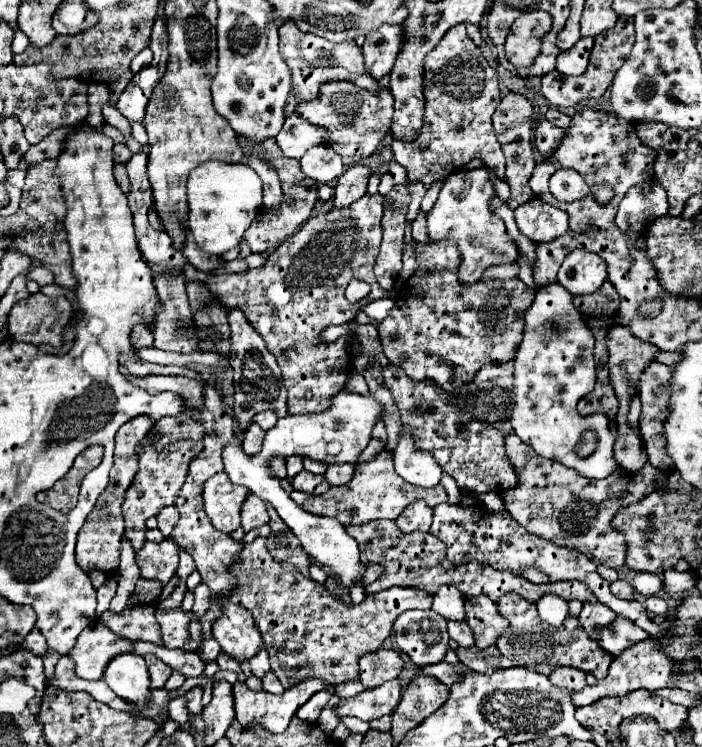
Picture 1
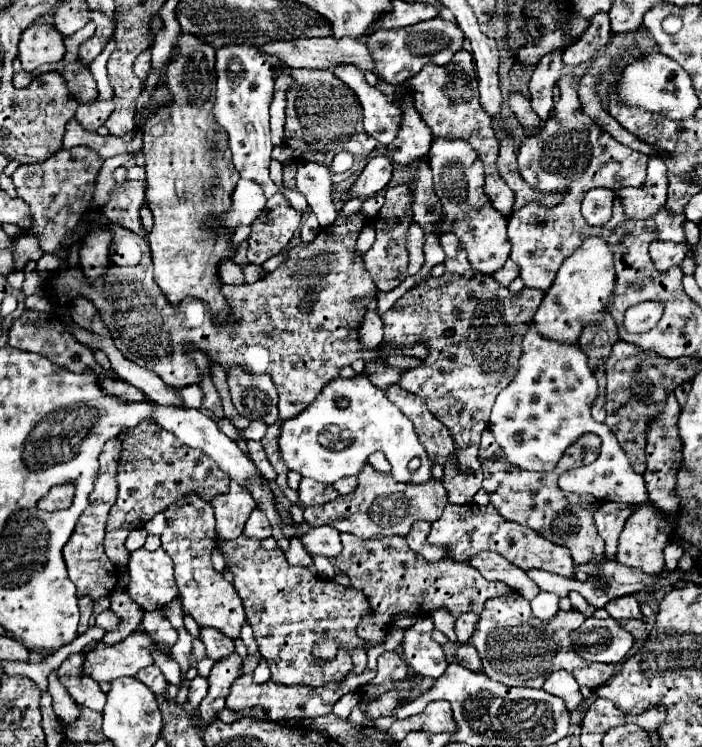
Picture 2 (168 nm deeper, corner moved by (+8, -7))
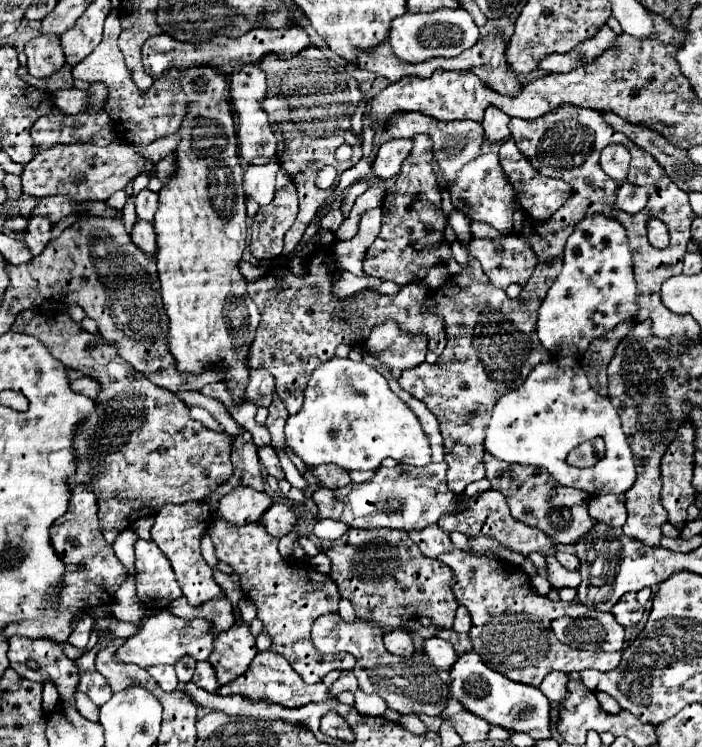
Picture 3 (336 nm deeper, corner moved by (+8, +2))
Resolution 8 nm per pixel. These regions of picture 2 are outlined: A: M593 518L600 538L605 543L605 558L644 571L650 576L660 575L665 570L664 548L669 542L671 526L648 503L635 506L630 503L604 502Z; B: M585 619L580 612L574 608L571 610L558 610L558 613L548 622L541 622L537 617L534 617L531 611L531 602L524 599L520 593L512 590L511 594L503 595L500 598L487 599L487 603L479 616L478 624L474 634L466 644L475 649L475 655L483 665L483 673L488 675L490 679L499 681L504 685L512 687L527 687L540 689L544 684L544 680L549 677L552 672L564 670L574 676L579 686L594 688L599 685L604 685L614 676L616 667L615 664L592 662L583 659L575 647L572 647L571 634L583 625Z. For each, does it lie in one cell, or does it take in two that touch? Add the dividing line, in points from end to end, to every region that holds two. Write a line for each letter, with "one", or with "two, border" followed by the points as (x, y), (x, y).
A: two, border (635, 506), (618, 535), (616, 559)
B: one

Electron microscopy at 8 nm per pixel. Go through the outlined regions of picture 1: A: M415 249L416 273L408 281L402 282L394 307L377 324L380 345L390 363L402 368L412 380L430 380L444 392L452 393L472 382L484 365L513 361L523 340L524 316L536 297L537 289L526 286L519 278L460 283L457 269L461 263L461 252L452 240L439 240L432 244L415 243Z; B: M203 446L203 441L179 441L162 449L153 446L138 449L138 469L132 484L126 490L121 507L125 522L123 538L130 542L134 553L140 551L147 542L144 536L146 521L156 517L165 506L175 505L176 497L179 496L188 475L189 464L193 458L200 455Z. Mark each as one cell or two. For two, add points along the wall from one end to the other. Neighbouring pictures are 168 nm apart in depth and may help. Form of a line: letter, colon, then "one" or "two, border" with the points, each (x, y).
A: one
B: one

